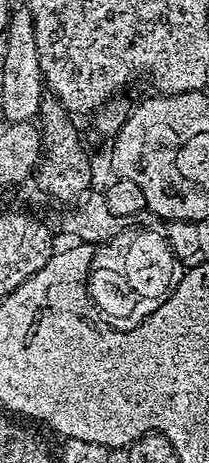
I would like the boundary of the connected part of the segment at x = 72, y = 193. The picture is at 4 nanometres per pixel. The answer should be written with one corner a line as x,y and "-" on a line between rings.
51,95
43,96
38,128
44,158
39,160
39,167
32,177
32,183
40,192
69,205
79,202
93,188
94,179
90,159
71,120
71,114
60,105
58,99

